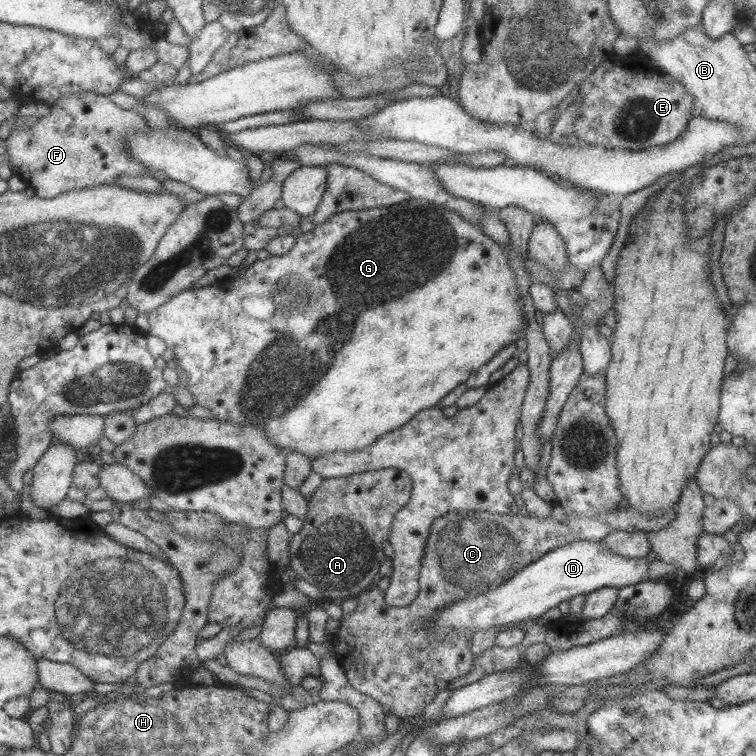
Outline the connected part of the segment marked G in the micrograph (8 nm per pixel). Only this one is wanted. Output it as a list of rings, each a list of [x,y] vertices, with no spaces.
[[[410,198],[387,207],[337,212],[326,222],[315,225],[312,232],[302,233],[288,254],[270,255],[266,260],[257,260],[236,277],[222,278],[206,288],[180,292],[166,305],[158,307],[148,315],[150,325],[148,334],[166,342],[167,347],[174,352],[174,360],[189,376],[186,388],[194,397],[196,404],[211,410],[220,421],[235,425],[261,426],[267,430],[267,437],[270,437],[276,446],[286,452],[296,450],[304,453],[312,460],[326,453],[362,450],[365,446],[376,442],[383,434],[405,425],[406,421],[422,409],[439,406],[452,390],[462,383],[467,383],[472,372],[490,362],[507,344],[523,338],[526,316],[520,299],[522,296],[516,284],[514,270],[510,268],[510,260],[501,245],[467,221],[460,213],[426,199]]]

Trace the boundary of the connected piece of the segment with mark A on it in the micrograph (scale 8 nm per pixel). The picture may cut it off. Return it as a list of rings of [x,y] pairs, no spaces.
[[[378,469],[373,471],[366,471],[356,474],[349,474],[345,477],[322,479],[320,486],[317,487],[314,495],[309,500],[309,507],[305,517],[303,518],[302,530],[298,534],[290,535],[288,542],[288,550],[291,560],[293,561],[293,568],[296,573],[305,577],[305,579],[314,586],[320,589],[322,596],[321,603],[331,601],[334,598],[356,598],[358,594],[373,588],[377,579],[381,562],[386,557],[382,549],[382,542],[389,539],[392,532],[394,515],[406,505],[411,497],[413,485],[409,474],[404,469]]]

